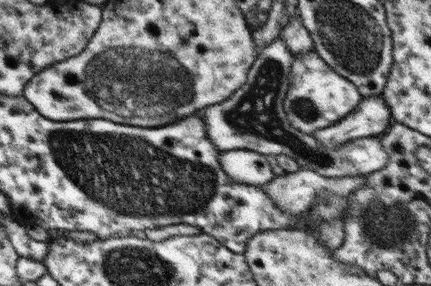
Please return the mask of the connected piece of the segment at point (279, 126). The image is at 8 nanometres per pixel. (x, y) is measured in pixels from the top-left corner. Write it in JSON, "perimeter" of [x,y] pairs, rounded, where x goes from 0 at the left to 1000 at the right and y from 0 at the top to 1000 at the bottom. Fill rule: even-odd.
{"perimeter":[[[647,126],[606,171],[592,220],[578,241],[573,280],[515,360],[464,385],[480,441],[480,483],[508,531],[564,521],[606,538],[664,538],[694,573],[752,619],[833,619],[884,594],[898,573],[898,528],[877,476],[847,479],[768,524],[735,497],[726,469],[703,469],[682,451],[664,409],[657,350],[671,308],[671,259],[682,192]]]}

